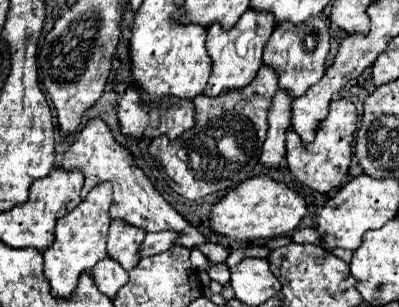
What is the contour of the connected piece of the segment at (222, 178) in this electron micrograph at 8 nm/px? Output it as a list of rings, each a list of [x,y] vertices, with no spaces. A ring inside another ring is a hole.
[[[263,65],[259,75],[247,87],[243,87],[243,91],[225,91],[217,97],[201,93],[195,97],[195,125],[175,141],[169,141],[165,135],[151,141],[149,153],[175,181],[173,189],[179,195],[191,201],[203,199],[205,195],[217,191],[229,191],[253,175],[267,133],[267,109],[277,87],[275,71]],[[223,139],[225,145],[221,145]],[[203,155],[207,155],[207,167],[203,167]]]

